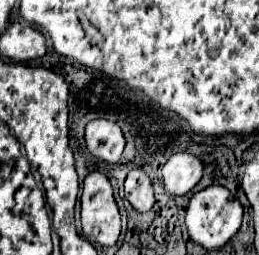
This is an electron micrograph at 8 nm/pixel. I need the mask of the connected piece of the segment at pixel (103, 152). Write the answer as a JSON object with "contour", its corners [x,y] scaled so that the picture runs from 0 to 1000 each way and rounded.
{"contour":[[[375,463],[375,471],[351,471],[328,502],[328,565],[359,612],[444,643],[475,604],[483,541],[467,502],[444,478]]]}

